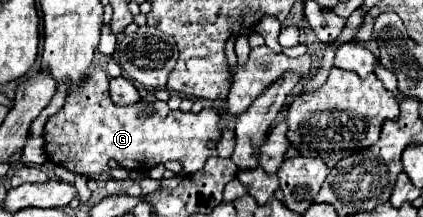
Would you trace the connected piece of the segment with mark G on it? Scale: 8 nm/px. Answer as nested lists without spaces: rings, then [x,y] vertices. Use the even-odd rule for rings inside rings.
[[[93,68],[75,92],[67,90],[63,108],[47,120],[45,152],[57,166],[89,178],[101,178],[107,172],[109,160],[117,160],[119,166],[137,172],[177,160],[185,174],[193,174],[205,166],[207,158],[217,154],[217,148],[209,148],[207,144],[223,136],[221,108],[203,108],[199,114],[171,110],[167,102],[157,100],[153,94],[133,106],[115,106],[109,98],[107,84],[105,70]]]

